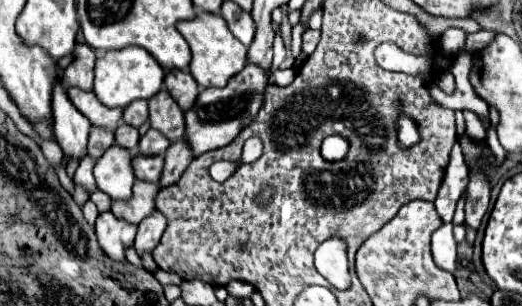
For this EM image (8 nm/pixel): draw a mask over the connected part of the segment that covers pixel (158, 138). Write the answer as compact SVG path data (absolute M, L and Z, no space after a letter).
M149 129L149 131L141 137L141 141L139 141L137 155L163 155L169 145L171 145L171 143L169 143L169 139L167 139L163 133L159 133L159 131L155 131L155 129Z

